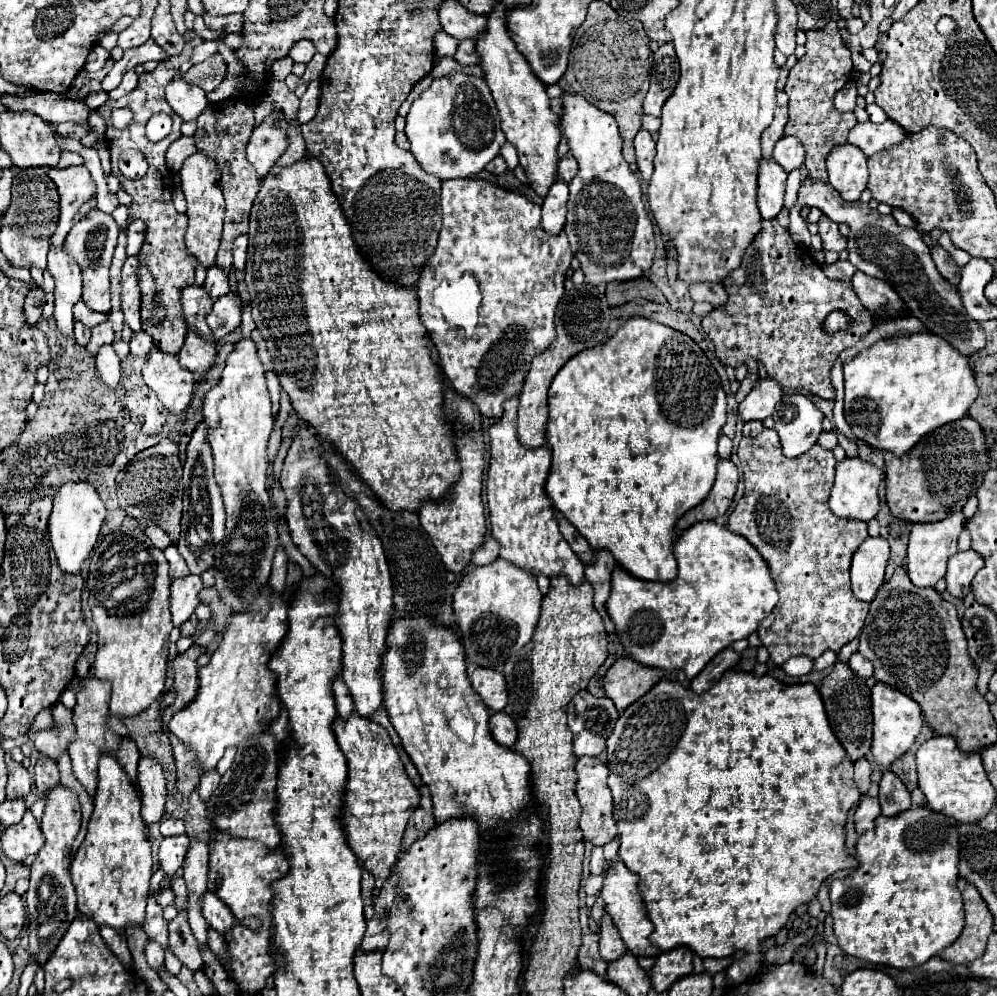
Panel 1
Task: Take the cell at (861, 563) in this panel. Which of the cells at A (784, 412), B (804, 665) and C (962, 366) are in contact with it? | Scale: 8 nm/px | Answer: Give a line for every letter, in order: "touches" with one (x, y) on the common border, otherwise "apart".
A: apart
B: apart
C: apart

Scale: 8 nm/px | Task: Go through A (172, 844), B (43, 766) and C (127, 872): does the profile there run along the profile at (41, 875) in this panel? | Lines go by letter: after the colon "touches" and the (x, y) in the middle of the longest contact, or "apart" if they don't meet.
A: apart
B: touches (52, 788)
C: touches (73, 886)

